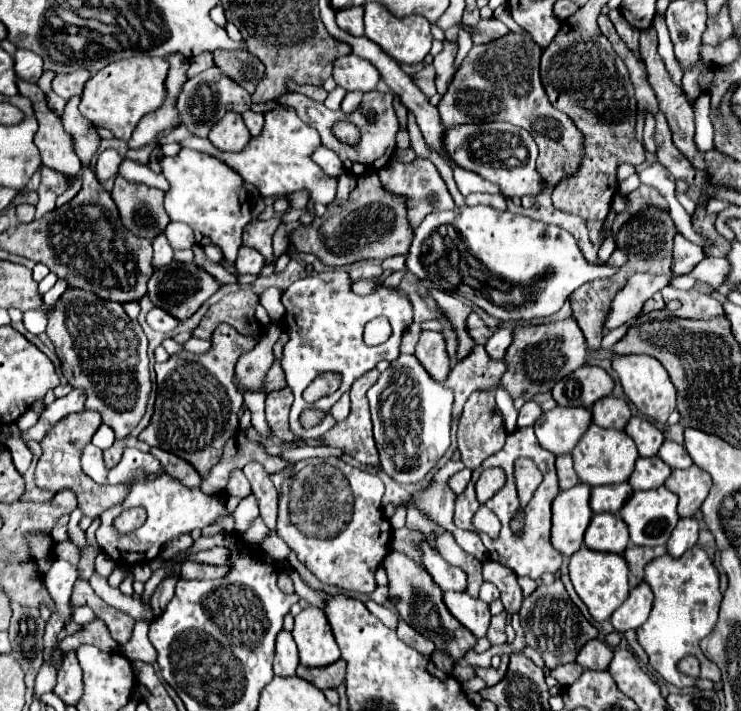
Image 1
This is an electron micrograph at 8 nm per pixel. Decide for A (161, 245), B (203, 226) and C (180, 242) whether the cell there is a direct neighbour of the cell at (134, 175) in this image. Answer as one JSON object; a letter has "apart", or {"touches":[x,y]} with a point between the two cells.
{"A":"apart","B":{"touches":[166,181]},"C":"apart"}

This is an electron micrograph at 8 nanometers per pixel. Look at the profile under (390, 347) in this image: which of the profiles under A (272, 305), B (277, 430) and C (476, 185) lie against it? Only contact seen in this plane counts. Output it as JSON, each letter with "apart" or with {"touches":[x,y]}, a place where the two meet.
{"A":{"touches":[283,303]},"B":{"touches":[289,411]},"C":"apart"}

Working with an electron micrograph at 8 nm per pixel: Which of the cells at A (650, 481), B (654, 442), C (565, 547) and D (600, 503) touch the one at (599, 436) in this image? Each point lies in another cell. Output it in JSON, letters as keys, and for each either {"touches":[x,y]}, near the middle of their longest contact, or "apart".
{"A":{"touches":[633,469]},"B":{"touches":[634,442]},"C":{"touches":[586,483]},"D":{"touches":[609,483]}}

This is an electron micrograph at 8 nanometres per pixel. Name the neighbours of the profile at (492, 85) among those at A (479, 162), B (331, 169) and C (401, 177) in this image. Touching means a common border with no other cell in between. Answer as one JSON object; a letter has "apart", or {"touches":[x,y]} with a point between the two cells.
{"A":{"touches":[514,125]},"B":"apart","C":"apart"}

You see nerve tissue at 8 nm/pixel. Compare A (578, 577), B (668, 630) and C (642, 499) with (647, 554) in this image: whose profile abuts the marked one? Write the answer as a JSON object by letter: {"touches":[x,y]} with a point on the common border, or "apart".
{"A":{"touches":[628,570]},"B":{"touches":[649,561]},"C":{"touches":[651,546]}}

